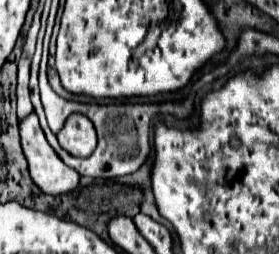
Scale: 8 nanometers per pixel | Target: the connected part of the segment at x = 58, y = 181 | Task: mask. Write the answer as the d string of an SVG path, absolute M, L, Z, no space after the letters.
M35 112L19 122L19 130L21 146L29 162L29 174L37 188L51 196L73 192L79 186L81 176L73 168L63 164L57 152L49 146Z

